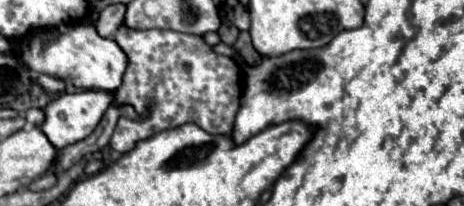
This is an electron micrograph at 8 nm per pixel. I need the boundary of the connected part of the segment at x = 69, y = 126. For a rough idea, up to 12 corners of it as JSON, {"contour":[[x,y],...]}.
{"contour":[[110,91],[50,101],[44,135],[56,149],[86,139],[114,101]]}

